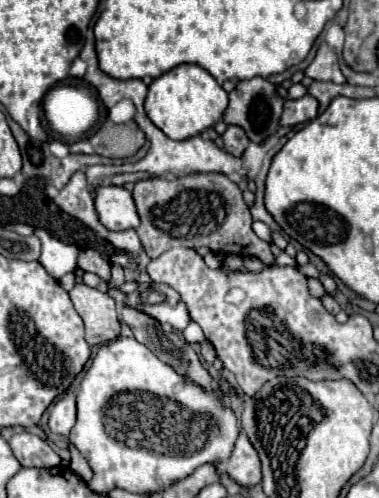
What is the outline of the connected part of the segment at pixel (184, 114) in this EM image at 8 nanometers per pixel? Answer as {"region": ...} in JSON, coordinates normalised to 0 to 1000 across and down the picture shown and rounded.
{"region":[[[475,129],[406,157],[391,173],[391,193],[380,205],[401,249],[454,281],[491,281],[565,253],[565,245],[586,237],[591,213],[602,213],[602,189],[538,137],[517,129]]]}

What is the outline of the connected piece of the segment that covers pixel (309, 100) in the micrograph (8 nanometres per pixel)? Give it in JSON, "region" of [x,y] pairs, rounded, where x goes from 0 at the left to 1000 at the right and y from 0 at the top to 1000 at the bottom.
{"region":[[[813,189],[786,201],[755,201],[749,225],[739,233],[739,253],[781,253],[792,245],[834,237],[834,229],[839,229],[839,205]]]}

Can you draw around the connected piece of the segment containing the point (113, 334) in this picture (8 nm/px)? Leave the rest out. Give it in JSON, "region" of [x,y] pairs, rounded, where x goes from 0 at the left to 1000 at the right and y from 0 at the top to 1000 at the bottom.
{"region":[[[211,566],[185,582],[185,602],[222,643],[227,687],[237,695],[285,691],[317,675],[311,622],[290,590]]]}

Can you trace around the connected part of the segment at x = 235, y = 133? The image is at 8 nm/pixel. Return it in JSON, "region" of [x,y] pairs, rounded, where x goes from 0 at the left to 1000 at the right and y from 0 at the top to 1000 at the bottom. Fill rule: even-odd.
{"region":[[[607,249],[607,253],[596,257],[596,265],[586,269],[586,277],[591,277],[596,305],[607,305],[607,309],[617,309],[617,313],[639,313],[639,305],[644,305],[644,301],[654,297],[654,289],[660,289],[649,265],[644,265],[633,253],[623,253],[623,249]]]}

